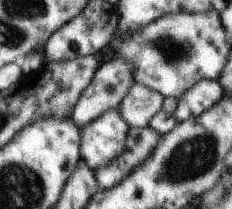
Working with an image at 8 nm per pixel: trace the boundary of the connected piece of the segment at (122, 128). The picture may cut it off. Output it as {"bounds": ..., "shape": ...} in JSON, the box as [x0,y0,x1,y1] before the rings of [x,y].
{"bounds":[79,109,130,172],"shape":[[[110,109],[96,117],[96,121],[82,125],[79,129],[82,162],[94,172],[120,157],[120,153],[124,153],[126,135],[130,129],[120,116],[119,109]]]}

